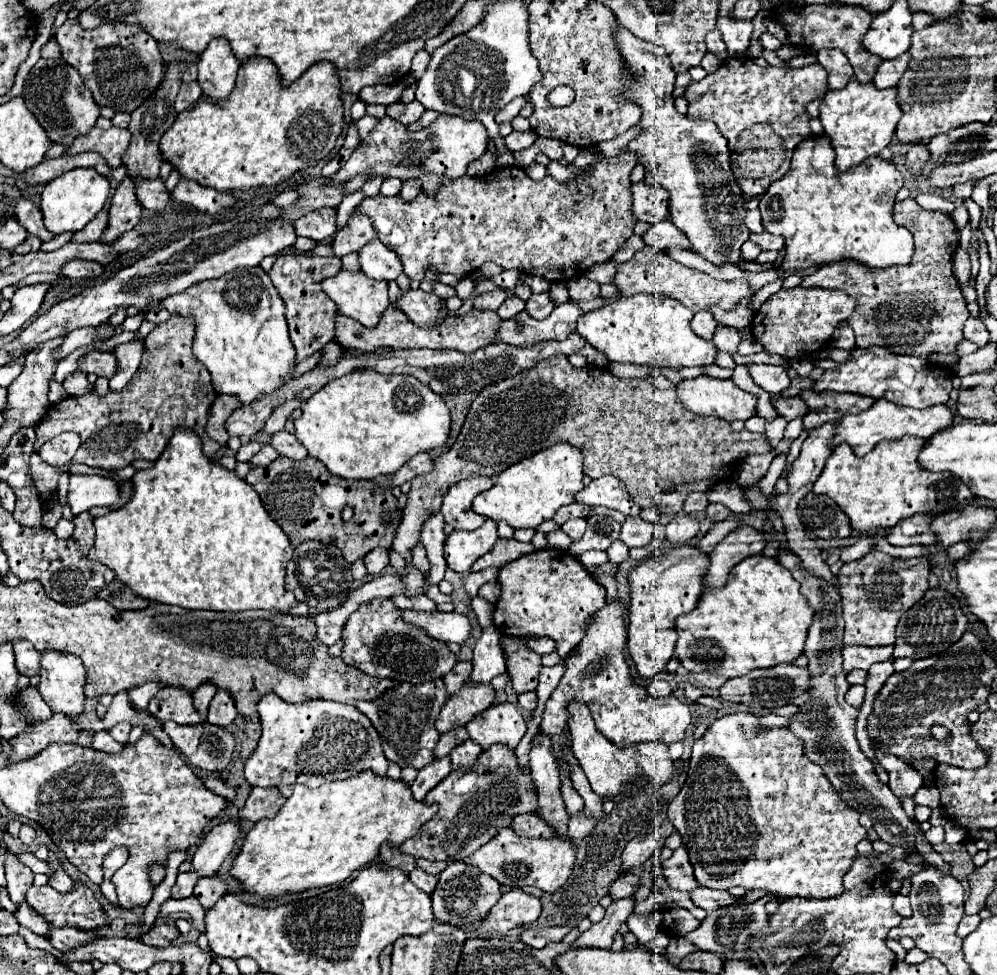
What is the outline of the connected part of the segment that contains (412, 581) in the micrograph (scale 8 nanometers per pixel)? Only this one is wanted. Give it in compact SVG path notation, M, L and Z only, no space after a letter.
M420 570L408 572L402 580L404 580L404 586L406 586L406 596L418 596L420 594L420 588L424 584L424 574Z

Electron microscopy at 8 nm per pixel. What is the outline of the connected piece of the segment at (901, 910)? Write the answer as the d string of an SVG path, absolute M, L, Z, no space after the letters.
M896 894L893 898L893 908L903 918L910 917L912 915L912 908L908 896Z

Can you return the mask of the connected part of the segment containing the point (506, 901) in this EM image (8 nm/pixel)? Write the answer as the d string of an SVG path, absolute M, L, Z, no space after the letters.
M508 890L492 908L492 912L488 914L488 920L478 924L478 930L482 934L488 934L488 932L508 934L514 926L522 926L538 920L540 912L542 912L540 898L526 894L522 890Z

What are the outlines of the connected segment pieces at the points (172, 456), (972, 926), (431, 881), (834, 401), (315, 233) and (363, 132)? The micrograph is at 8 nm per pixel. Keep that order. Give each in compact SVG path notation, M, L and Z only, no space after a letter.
M176 430L154 466L134 476L132 500L124 508L96 518L94 528L96 540L88 558L114 570L116 578L140 598L216 612L262 608L284 614L296 606L292 594L286 592L286 566L294 556L288 536L268 516L252 486L202 454L202 442L192 430Z
M974 914L974 916L964 916L962 922L960 922L960 926L958 926L958 930L956 930L956 934L958 934L960 938L966 938L972 930L976 930L978 924L980 924L980 916L978 916L978 914Z
M414 868L410 874L410 880L422 890L422 892L426 892L426 894L432 894L434 892L434 888L436 888L436 876L430 876L430 874L426 874L426 872L422 872L422 870L418 870L418 868Z
M804 390L802 400L808 400L810 414L804 418L804 430L810 432L814 428L820 428L826 422L834 422L846 414L858 414L862 410L868 410L876 400L862 398L862 396L848 396L848 394L836 394L836 392L824 392L824 396Z
M324 208L302 216L300 220L294 222L294 232L298 236L306 236L316 242L330 238L336 232L336 210Z
M364 116L364 118L360 118L360 120L356 122L356 128L358 128L358 132L360 132L360 138L368 136L368 130L372 130L376 124L378 124L378 118L374 118L374 116Z

